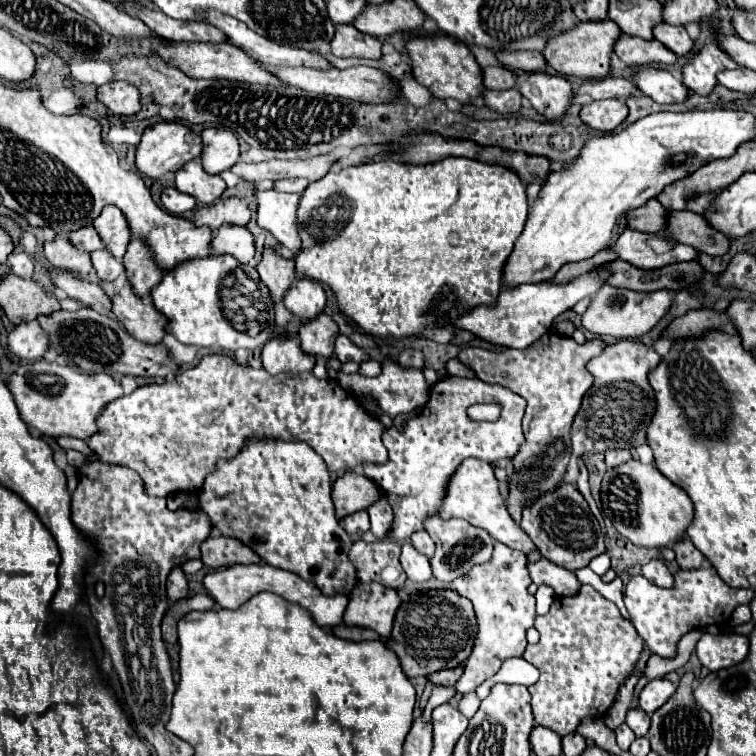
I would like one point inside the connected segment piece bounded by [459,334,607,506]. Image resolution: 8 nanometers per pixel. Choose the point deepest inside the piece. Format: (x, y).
(552, 376)

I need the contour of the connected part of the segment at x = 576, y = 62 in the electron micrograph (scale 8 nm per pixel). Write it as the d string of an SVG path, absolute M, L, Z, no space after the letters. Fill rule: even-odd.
M609 18L601 22L581 22L571 32L563 32L563 36L557 36L557 40L551 40L551 44L547 44L543 54L547 64L555 68L561 76L603 80L611 74L611 52L619 36L621 36L621 30Z

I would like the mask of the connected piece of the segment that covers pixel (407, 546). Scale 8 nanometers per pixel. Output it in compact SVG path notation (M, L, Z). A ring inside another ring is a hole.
M409 540L403 542L403 550L401 550L401 566L407 574L407 578L415 584L423 584L427 580L433 578L433 572L431 572L431 564L429 564L429 558L425 558L423 554L419 554Z

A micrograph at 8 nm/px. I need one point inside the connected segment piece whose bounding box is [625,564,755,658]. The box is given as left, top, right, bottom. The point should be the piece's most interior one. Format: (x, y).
(661, 616)

